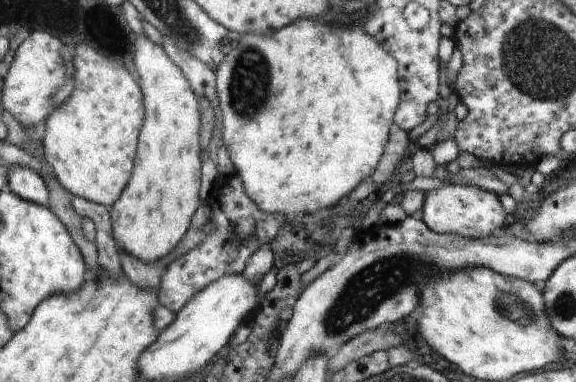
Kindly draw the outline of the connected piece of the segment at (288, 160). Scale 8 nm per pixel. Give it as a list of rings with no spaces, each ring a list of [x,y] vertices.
[[[296,20],[282,30],[276,30],[272,34],[262,34],[262,44],[260,44],[260,34],[241,35],[238,41],[228,47],[223,60],[214,72],[217,102],[223,117],[220,142],[226,145],[235,173],[241,178],[246,195],[258,208],[268,213],[281,213],[288,217],[312,218],[314,216],[316,218],[324,210],[348,198],[356,186],[370,176],[379,164],[389,140],[389,129],[393,124],[394,114],[401,102],[396,60],[363,30],[361,23],[352,27],[338,24],[332,30],[326,30],[326,24],[320,20]]]

